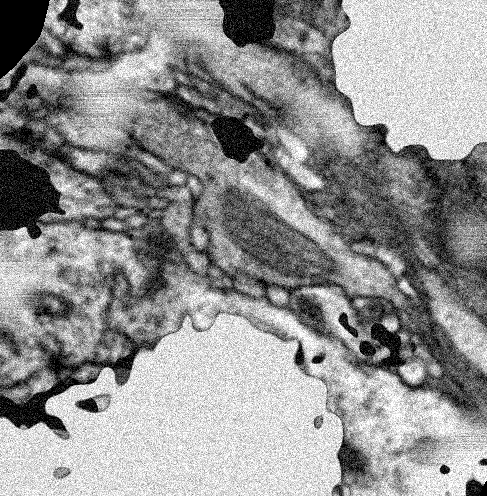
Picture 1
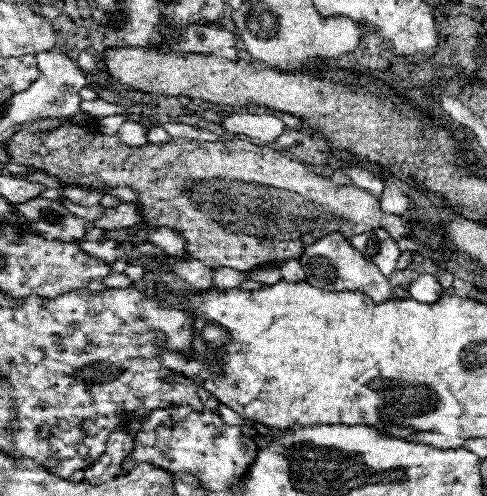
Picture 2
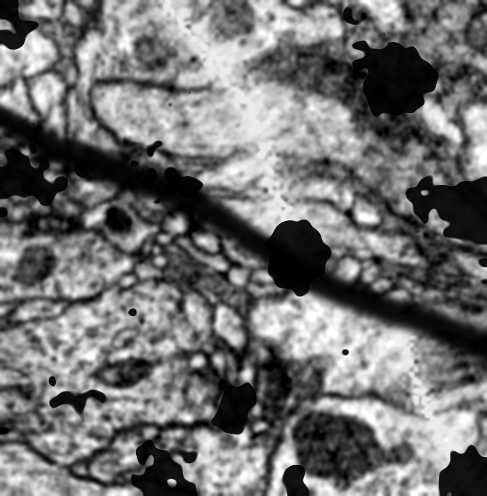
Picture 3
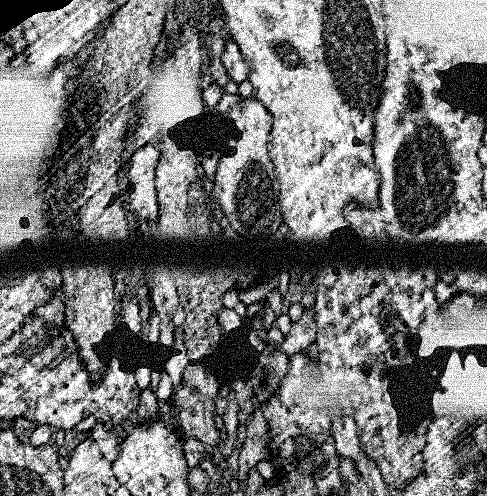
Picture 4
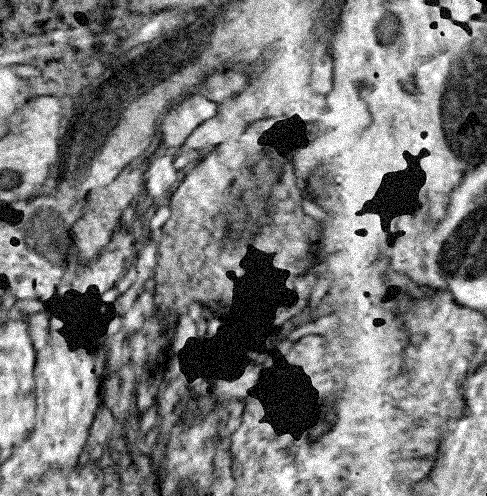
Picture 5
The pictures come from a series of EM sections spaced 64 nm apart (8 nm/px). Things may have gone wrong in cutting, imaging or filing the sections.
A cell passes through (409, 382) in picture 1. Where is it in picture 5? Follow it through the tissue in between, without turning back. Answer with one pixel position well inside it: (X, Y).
(322, 75)

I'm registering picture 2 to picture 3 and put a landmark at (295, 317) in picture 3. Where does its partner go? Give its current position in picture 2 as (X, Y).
(269, 322)

